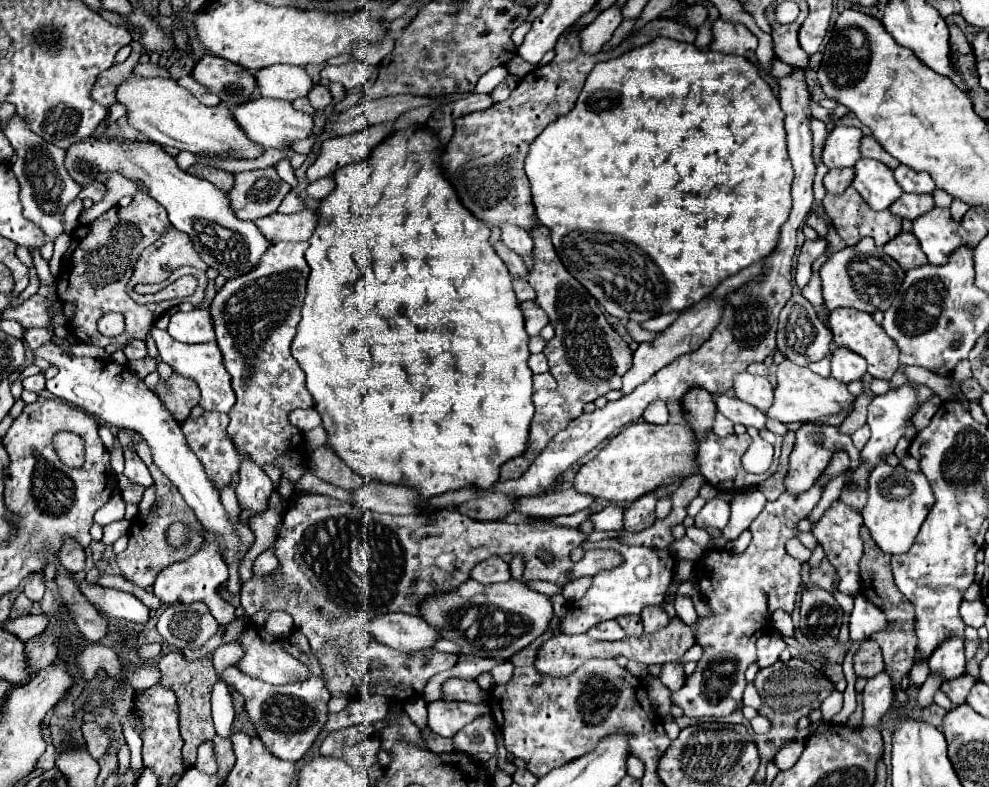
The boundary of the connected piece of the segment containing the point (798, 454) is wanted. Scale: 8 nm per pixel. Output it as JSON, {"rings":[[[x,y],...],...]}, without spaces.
{"rings":[[[804,423],[798,431],[796,431],[796,443],[790,455],[790,469],[788,469],[788,477],[786,477],[786,489],[792,493],[802,493],[806,489],[810,489],[812,481],[818,477],[818,473],[822,473],[826,468],[828,461],[831,459],[832,453],[836,449],[846,449],[850,453],[850,469],[856,469],[860,463],[859,450],[854,447],[852,439],[844,433],[840,433],[838,427],[832,425],[818,425],[818,423]]]}

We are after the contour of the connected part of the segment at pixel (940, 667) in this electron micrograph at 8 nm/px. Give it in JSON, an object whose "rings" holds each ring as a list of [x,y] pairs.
{"rings":[[[948,637],[934,649],[934,653],[928,659],[930,673],[940,673],[942,679],[954,679],[966,673],[964,665],[964,637]]]}

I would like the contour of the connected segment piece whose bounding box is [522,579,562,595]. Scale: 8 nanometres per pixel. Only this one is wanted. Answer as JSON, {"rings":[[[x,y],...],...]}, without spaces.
{"rings":[[[522,579],[522,581],[524,581],[524,585],[528,585],[530,589],[540,591],[540,593],[544,593],[544,595],[556,595],[556,593],[562,591],[558,585],[548,583],[548,581],[526,581],[526,579]]]}

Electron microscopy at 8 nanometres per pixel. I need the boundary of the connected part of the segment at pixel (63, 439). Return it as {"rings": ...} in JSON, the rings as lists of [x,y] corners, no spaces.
{"rings":[[[58,433],[58,437],[54,437],[54,447],[58,449],[58,457],[62,457],[66,465],[70,467],[82,465],[84,445],[82,439],[78,439],[74,433]]]}

